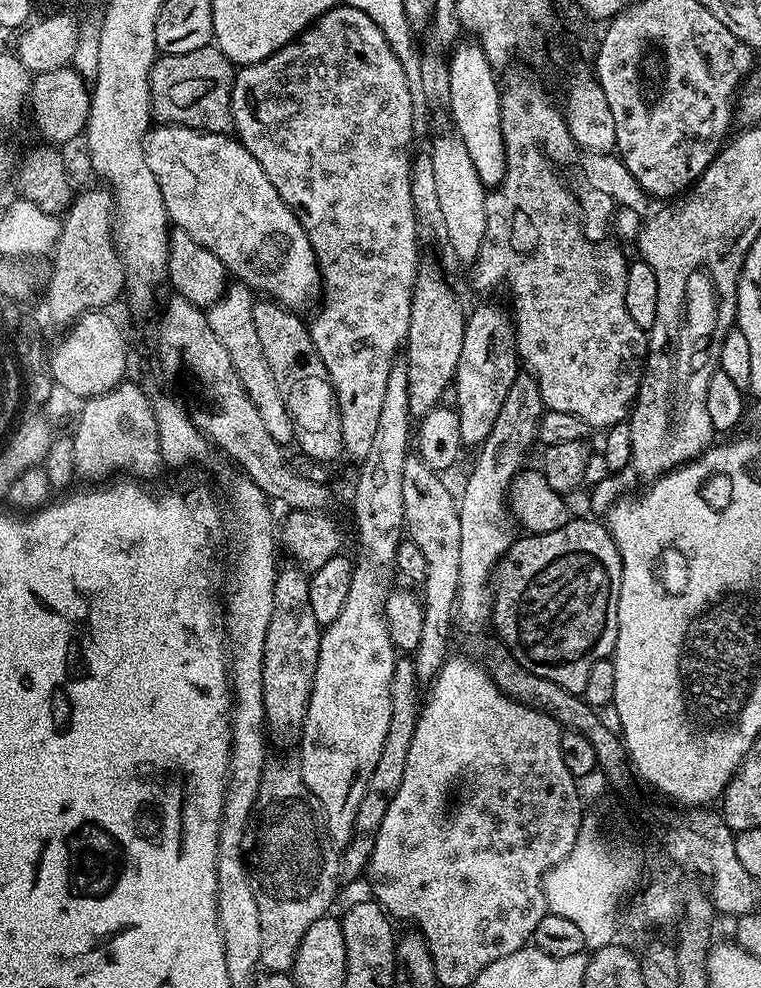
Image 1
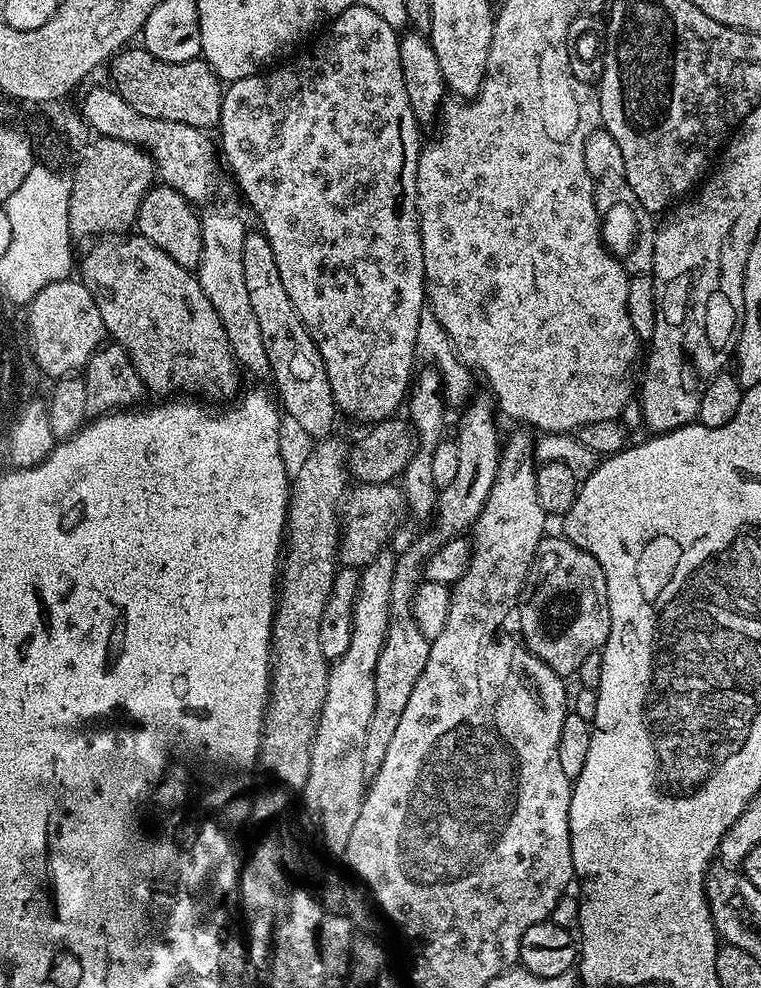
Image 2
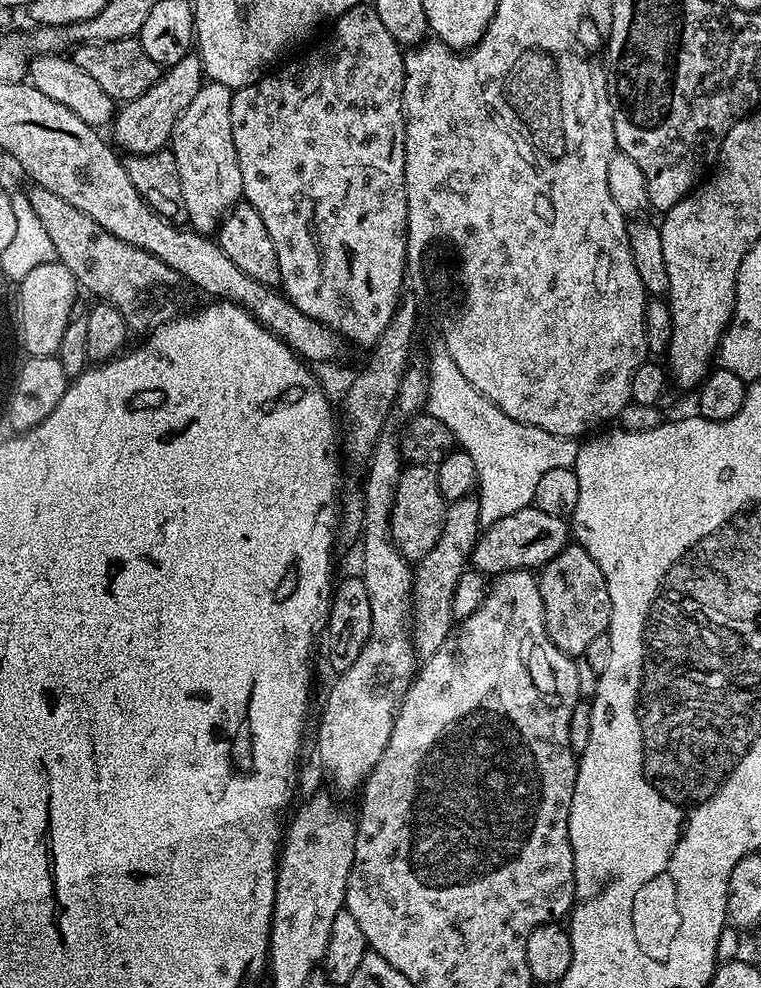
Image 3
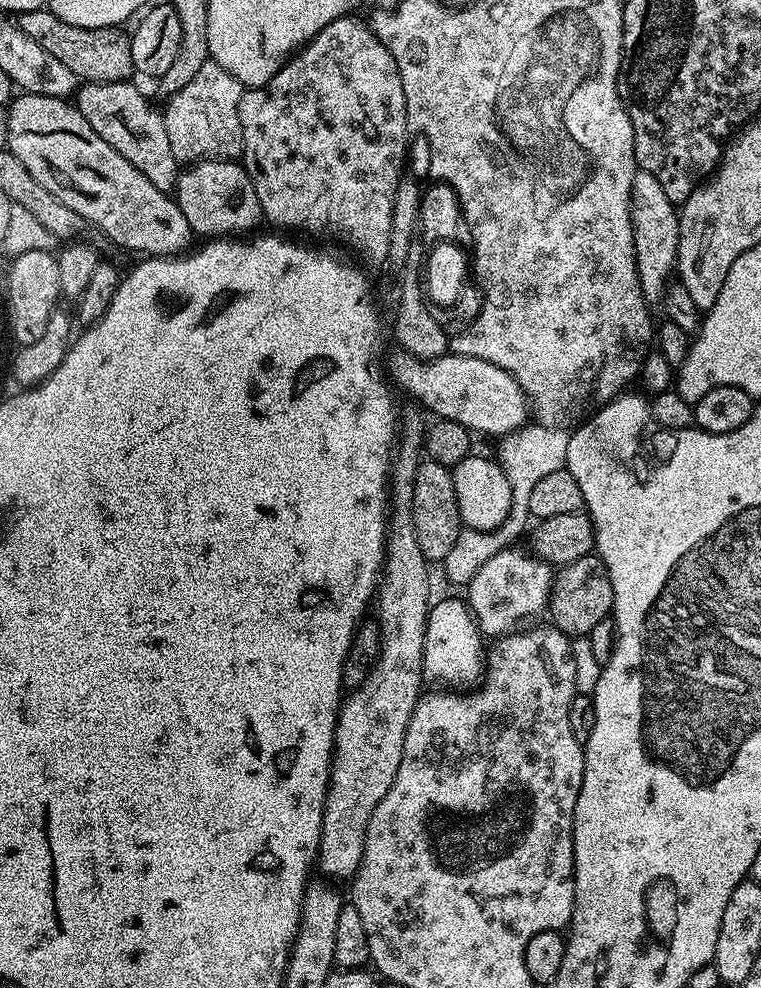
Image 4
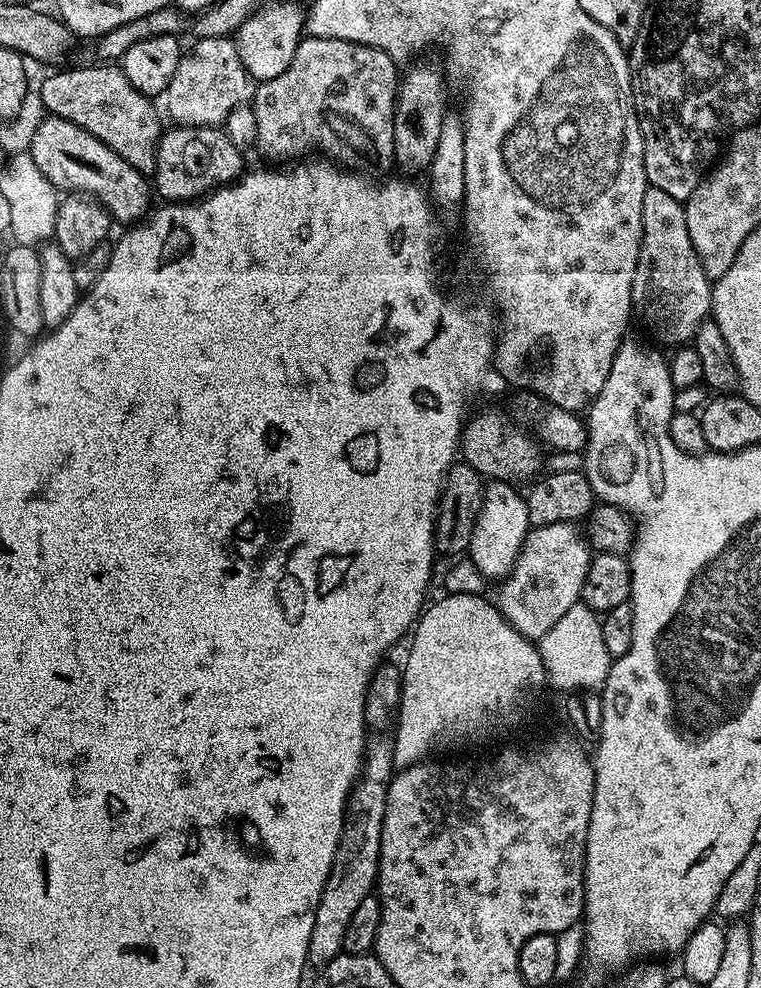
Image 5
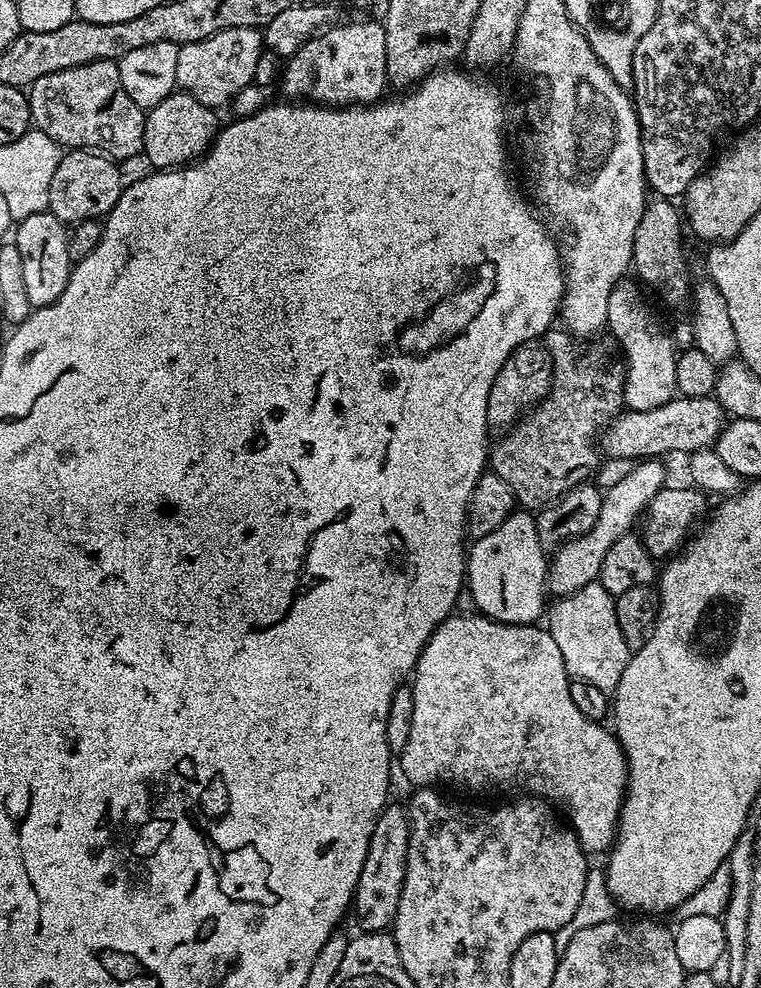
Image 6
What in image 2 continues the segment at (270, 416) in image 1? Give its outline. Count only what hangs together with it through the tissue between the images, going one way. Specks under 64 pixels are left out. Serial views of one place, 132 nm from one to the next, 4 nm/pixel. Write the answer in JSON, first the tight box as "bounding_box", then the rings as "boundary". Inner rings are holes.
{"bounding_box":[198,212,269,376],"boundary":[[[232,212],[203,213],[200,225],[202,258],[198,275],[202,290],[206,290],[206,298],[210,298],[214,310],[218,310],[218,318],[222,318],[222,326],[226,330],[226,338],[232,343],[236,363],[245,373],[253,372],[260,376],[264,372],[265,375],[269,371],[266,346],[262,346],[262,329],[258,327],[258,318],[254,318],[254,310],[250,307],[246,277],[242,270],[242,242],[246,227]]]}

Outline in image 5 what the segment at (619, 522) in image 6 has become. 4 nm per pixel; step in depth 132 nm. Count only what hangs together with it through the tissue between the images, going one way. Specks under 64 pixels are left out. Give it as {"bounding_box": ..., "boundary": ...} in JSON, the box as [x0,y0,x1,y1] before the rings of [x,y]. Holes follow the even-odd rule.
{"bounding_box":[497,522,594,642],"boundary":[[[566,522],[532,528],[514,566],[499,581],[497,607],[520,634],[533,642],[539,641],[584,595],[586,574],[594,553],[585,533],[576,528],[579,527],[575,523]]]}

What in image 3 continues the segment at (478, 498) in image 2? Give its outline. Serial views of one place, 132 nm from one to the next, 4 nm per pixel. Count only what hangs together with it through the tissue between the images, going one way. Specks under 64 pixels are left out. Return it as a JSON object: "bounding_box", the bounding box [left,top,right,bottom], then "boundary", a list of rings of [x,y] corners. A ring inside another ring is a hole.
{"bounding_box":[410,494,481,658],"boundary":[[[469,494],[460,500],[453,500],[444,509],[442,534],[438,534],[438,542],[434,542],[434,550],[430,550],[426,558],[415,561],[412,574],[410,631],[412,647],[417,657],[427,658],[435,654],[438,646],[442,646],[442,642],[446,642],[446,638],[452,633],[454,590],[466,570],[471,550],[481,530],[477,497]]]}

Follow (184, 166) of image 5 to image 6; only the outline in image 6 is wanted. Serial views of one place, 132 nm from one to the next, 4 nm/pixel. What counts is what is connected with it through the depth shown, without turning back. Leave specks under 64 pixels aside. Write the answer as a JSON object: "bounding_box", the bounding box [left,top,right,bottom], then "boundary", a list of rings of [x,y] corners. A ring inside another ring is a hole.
{"bounding_box":[143,90,222,170],"boundary":[[[173,90],[165,100],[158,102],[158,106],[147,109],[144,118],[143,159],[148,159],[152,163],[151,167],[156,170],[179,168],[199,161],[212,147],[212,141],[222,127],[222,120],[216,115],[217,109],[198,102],[198,98],[189,92]]]}

